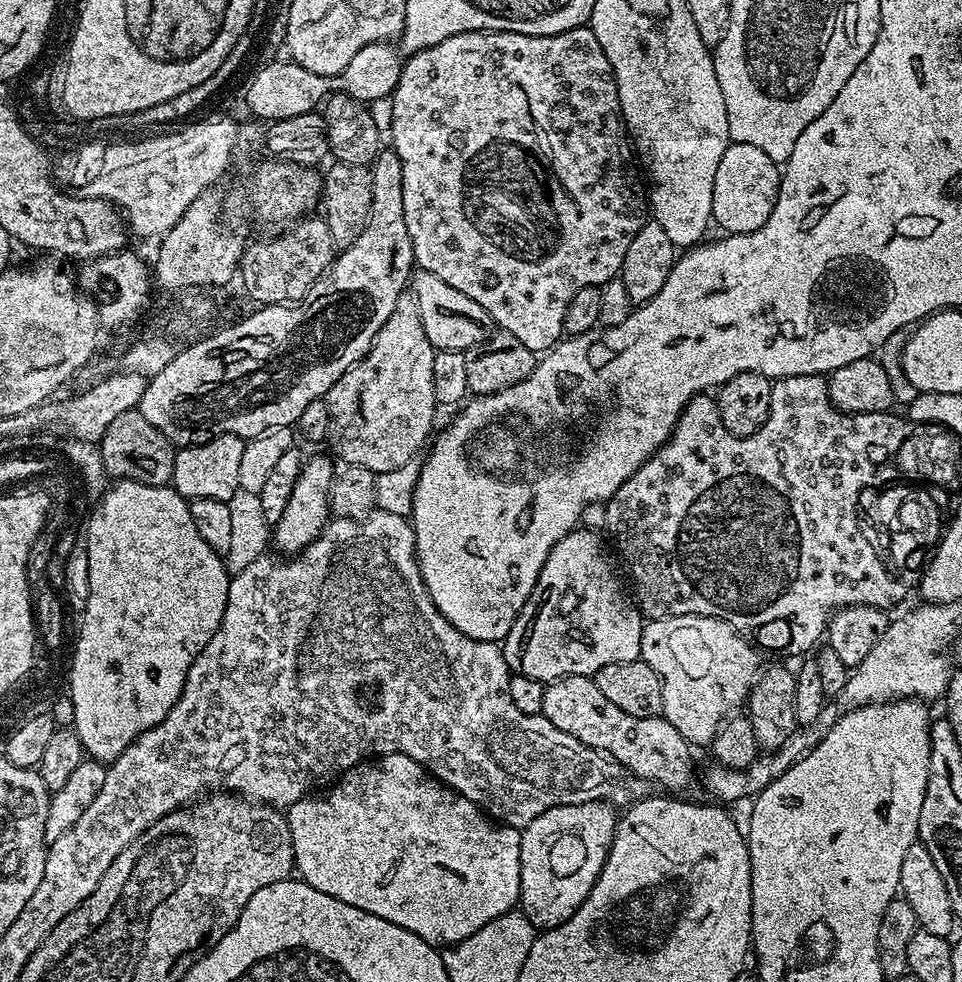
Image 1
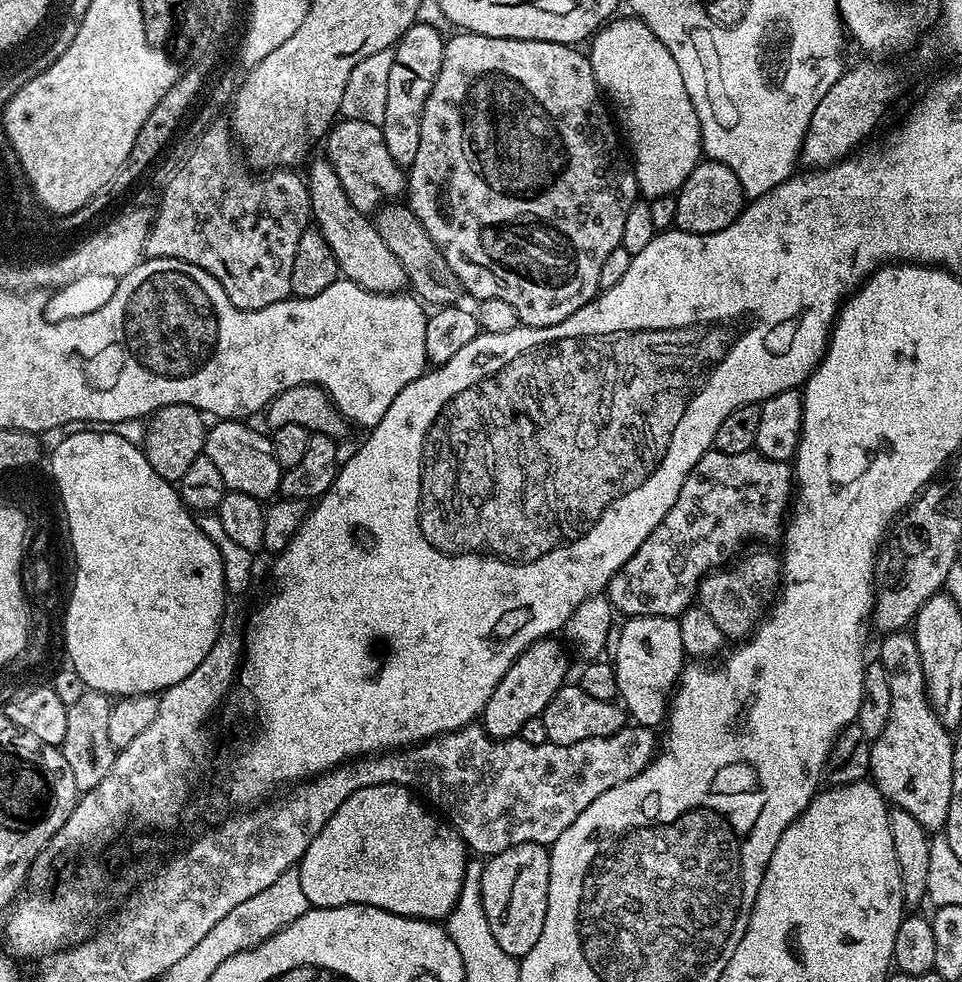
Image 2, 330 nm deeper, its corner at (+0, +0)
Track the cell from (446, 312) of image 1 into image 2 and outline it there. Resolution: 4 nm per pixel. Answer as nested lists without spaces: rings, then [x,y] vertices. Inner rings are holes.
[[[320,158],[309,166],[306,183],[312,220],[326,246],[333,251],[339,275],[371,292],[403,293],[409,283],[406,270],[402,270],[402,262],[398,262],[398,258],[394,258],[394,253],[390,251],[390,246],[382,242],[382,234],[378,234],[375,223],[365,213],[357,210],[350,198],[346,198],[346,190],[342,190],[342,182],[338,182],[338,174],[334,174],[327,158]]]

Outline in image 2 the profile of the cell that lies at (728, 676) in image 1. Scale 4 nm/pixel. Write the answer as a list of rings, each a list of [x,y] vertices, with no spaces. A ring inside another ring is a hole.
[[[633,616],[623,623],[620,637],[616,636],[614,640],[614,667],[618,678],[616,694],[625,713],[631,719],[633,716],[639,727],[655,729],[656,724],[665,723],[670,693],[675,689],[686,663],[680,622],[670,616]]]

